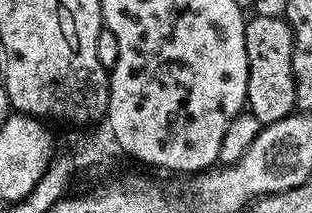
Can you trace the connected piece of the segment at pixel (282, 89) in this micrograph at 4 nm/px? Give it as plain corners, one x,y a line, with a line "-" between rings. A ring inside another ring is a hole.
282,16
250,18
245,31
245,51
249,67
246,108
257,115
260,126
277,123
277,119
296,112
293,35
286,20

